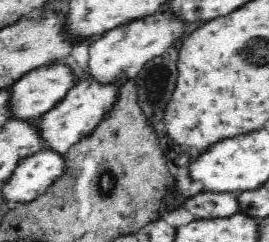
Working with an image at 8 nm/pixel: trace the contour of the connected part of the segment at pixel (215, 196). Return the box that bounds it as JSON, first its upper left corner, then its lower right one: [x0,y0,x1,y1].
[186,192,240,218]

